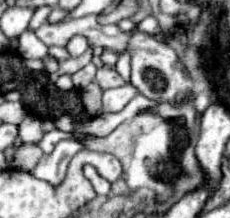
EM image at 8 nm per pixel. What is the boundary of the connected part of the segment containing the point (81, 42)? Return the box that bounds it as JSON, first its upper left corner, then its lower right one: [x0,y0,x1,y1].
[66,37,88,57]

